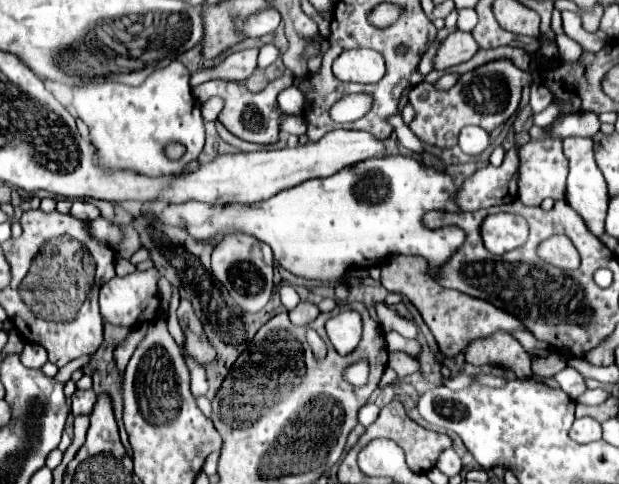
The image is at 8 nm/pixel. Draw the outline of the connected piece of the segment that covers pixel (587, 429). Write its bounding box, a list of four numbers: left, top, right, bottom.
[569,416,603,444]

